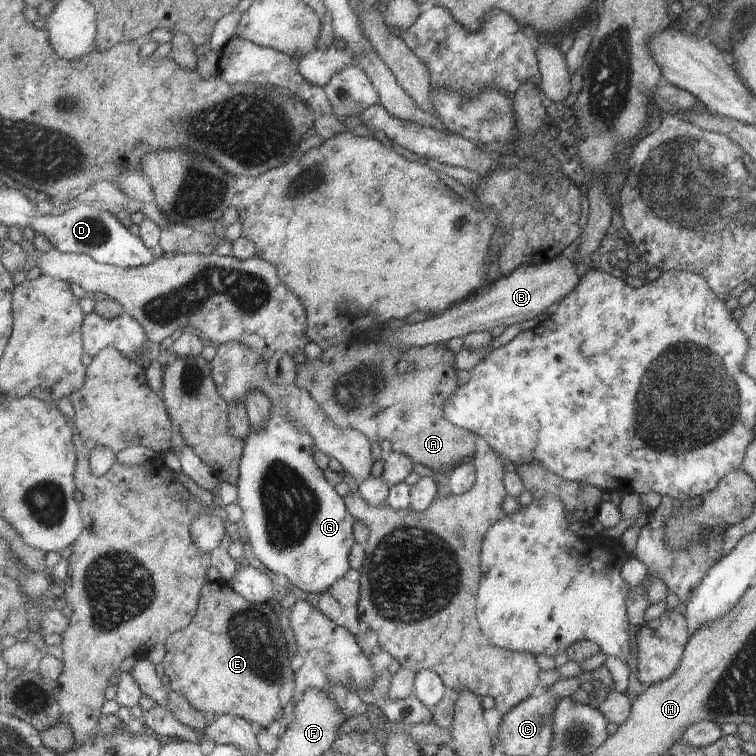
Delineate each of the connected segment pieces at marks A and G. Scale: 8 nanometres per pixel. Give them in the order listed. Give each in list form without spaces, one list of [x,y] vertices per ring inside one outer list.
[[[371,340],[371,348],[369,346],[363,346],[361,342],[355,342],[353,346],[348,343],[339,343],[331,345],[331,348],[325,349],[323,356],[316,361],[306,360],[303,364],[297,366],[298,386],[302,389],[308,390],[313,398],[320,402],[326,412],[326,415],[333,420],[333,422],[339,427],[344,429],[355,429],[365,433],[373,442],[387,440],[390,444],[391,452],[397,452],[409,455],[409,458],[413,460],[413,463],[419,463],[428,467],[433,471],[449,474],[453,468],[455,469],[459,460],[473,461],[473,457],[476,455],[476,442],[478,434],[471,432],[469,429],[454,425],[444,413],[444,404],[446,401],[456,394],[456,390],[461,388],[461,369],[457,368],[455,364],[455,353],[449,350],[445,343],[432,344],[426,347],[411,347],[401,348],[395,345],[388,345],[387,343],[376,343]]]
[[[272,405],[270,419],[260,429],[252,428],[244,440],[244,451],[240,462],[240,482],[237,484],[237,503],[243,510],[242,520],[247,528],[249,544],[252,546],[252,550],[256,556],[255,562],[272,574],[283,574],[289,582],[303,591],[319,594],[327,592],[339,579],[345,577],[347,572],[351,570],[351,566],[349,566],[349,552],[351,552],[351,548],[353,548],[353,544],[355,544],[353,524],[355,524],[356,518],[347,512],[345,500],[343,500],[340,493],[335,492],[335,488],[327,482],[325,474],[323,474],[317,462],[315,462],[315,452],[317,452],[317,448],[311,434],[307,431],[302,431],[294,423],[287,409]]]

